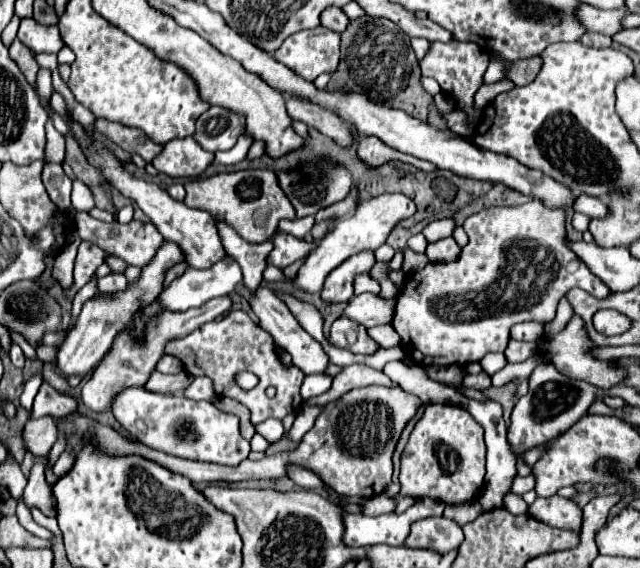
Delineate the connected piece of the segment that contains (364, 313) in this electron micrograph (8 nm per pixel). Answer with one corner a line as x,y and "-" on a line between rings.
362,293
348,303
344,315
370,329
376,325
392,323
394,309
396,309
396,299
382,299
380,295
374,293

